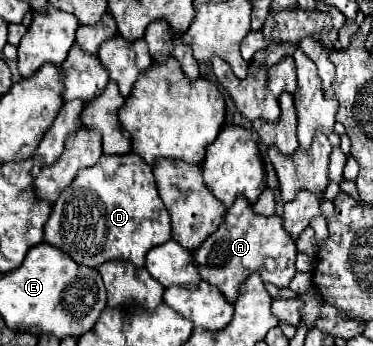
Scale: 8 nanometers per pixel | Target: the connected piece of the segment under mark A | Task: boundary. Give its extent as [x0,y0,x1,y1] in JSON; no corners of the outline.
[195,196,297,304]

